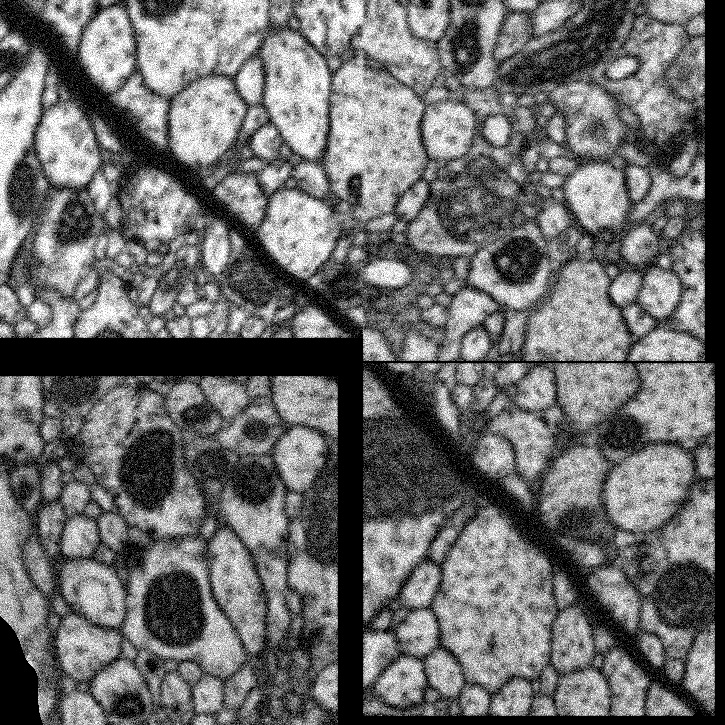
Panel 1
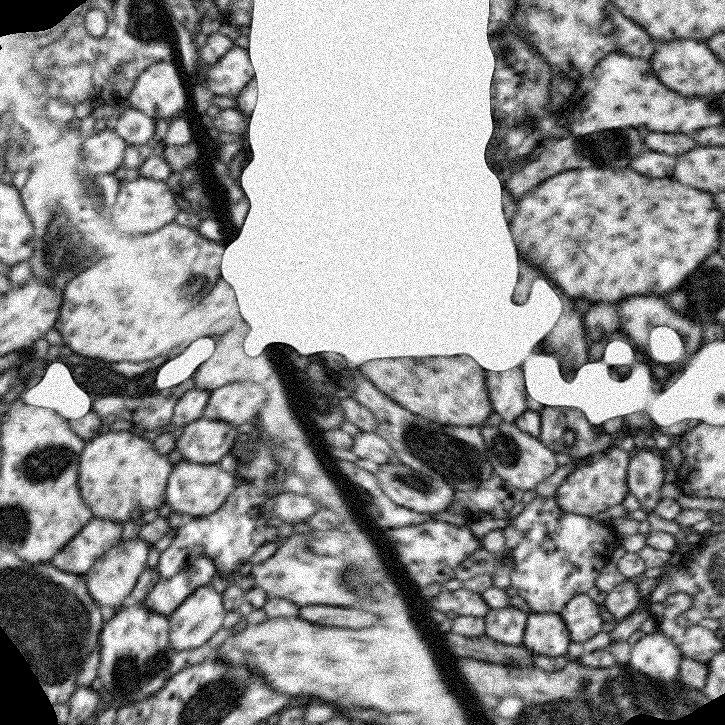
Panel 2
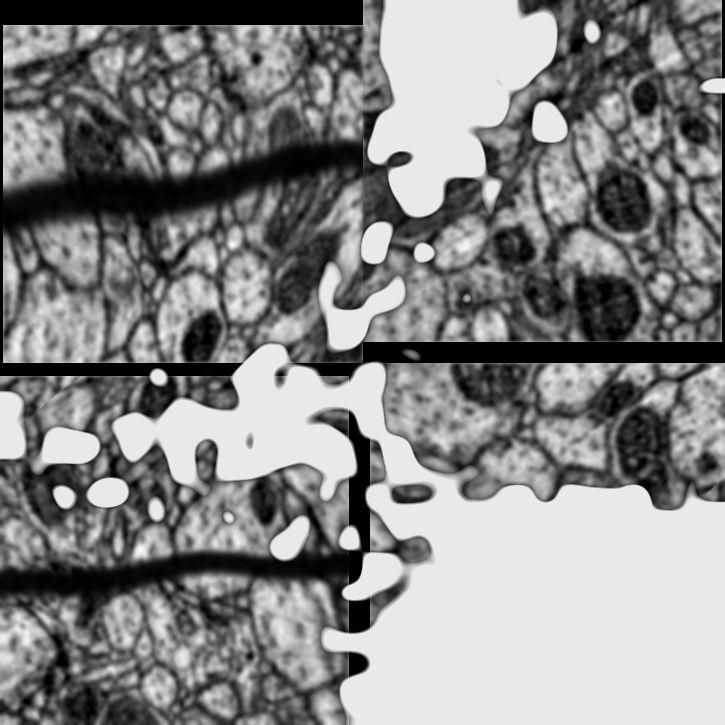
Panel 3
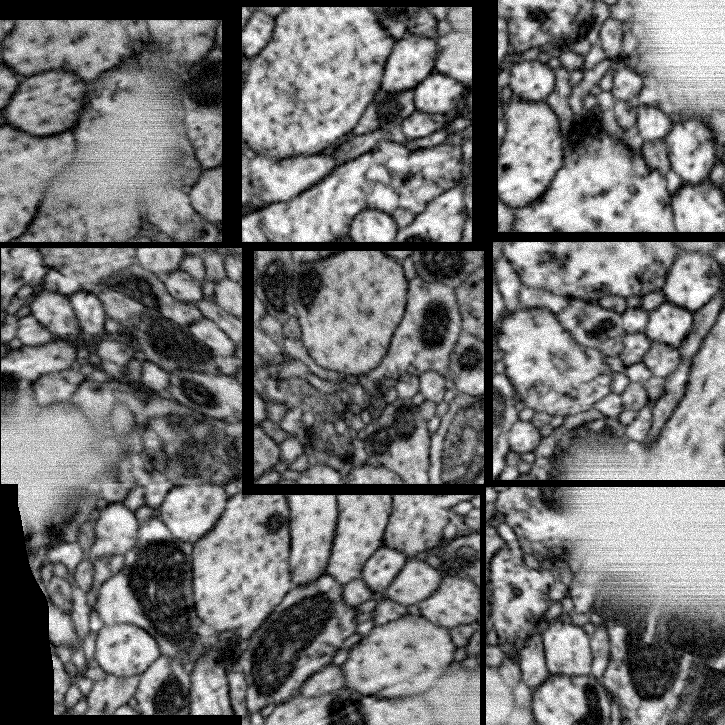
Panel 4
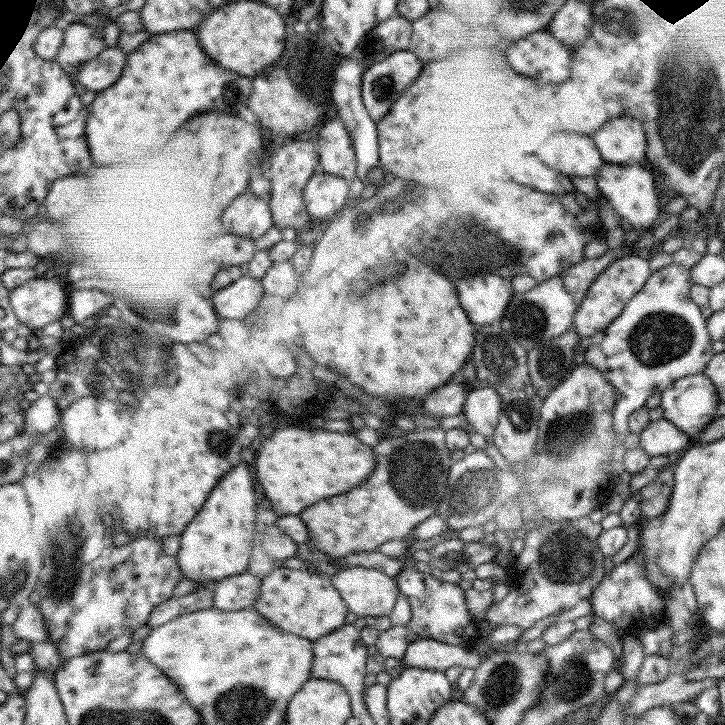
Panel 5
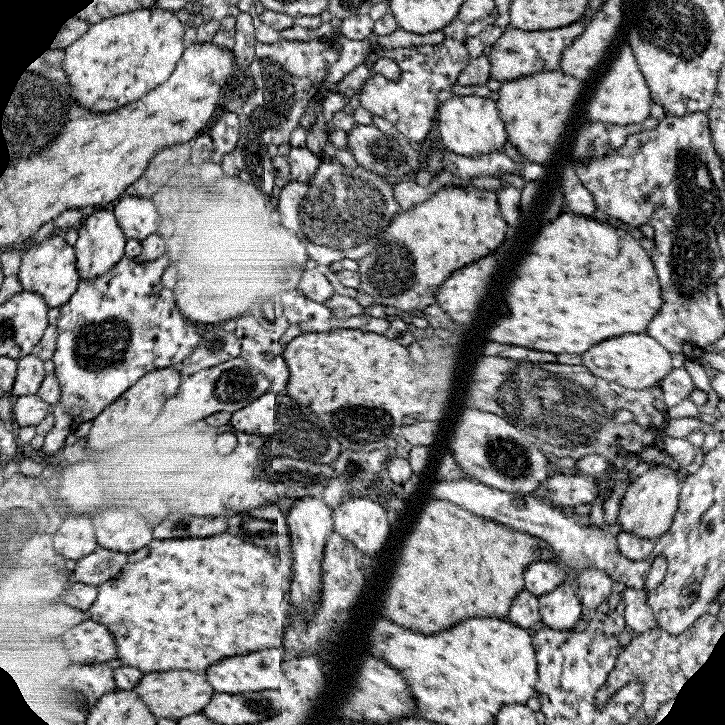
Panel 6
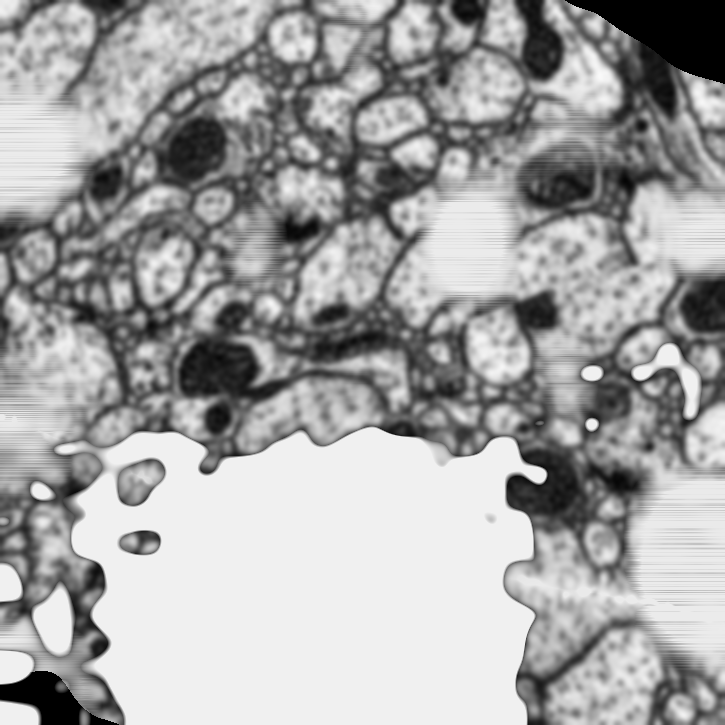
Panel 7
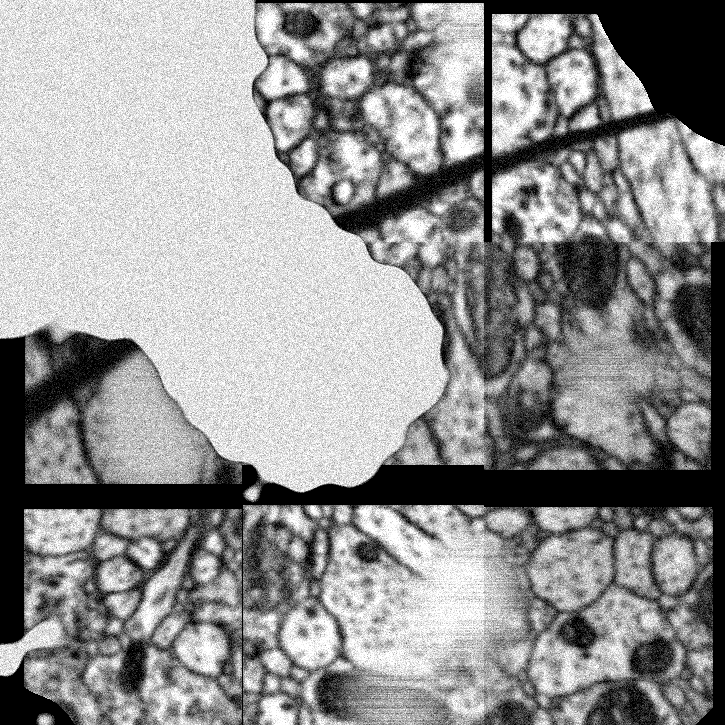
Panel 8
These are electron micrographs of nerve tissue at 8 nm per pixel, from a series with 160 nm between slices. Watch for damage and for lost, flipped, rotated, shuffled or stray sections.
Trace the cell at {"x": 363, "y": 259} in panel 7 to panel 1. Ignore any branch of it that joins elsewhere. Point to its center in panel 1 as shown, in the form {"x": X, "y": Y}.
{"x": 251, "y": 272}

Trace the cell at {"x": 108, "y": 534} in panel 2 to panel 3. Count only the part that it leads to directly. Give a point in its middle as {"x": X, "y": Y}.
{"x": 121, "y": 282}

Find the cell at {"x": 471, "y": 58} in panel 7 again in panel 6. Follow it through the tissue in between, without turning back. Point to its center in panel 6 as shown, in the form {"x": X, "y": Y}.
{"x": 550, "y": 116}

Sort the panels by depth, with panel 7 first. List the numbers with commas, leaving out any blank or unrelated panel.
7, 2, 4, 8, 6, 5, 1, 3

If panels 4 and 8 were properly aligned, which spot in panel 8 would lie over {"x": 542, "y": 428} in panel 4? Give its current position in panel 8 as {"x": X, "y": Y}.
{"x": 531, "y": 242}

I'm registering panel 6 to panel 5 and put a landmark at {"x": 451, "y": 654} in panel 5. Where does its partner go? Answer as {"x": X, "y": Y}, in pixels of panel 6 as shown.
{"x": 384, "y": 34}

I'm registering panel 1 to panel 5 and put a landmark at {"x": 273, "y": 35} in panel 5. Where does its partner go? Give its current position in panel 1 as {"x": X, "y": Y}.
{"x": 643, "y": 506}

